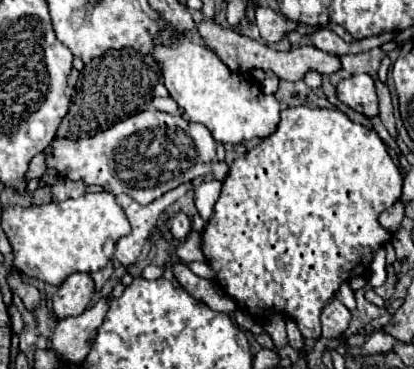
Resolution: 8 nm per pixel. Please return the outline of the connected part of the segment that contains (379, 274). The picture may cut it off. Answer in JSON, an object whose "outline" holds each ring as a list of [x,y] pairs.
{"outline":[[[381,247],[381,251],[377,251],[377,255],[373,257],[371,263],[371,279],[369,279],[369,287],[381,287],[387,279],[387,271],[385,271],[385,249]]]}

